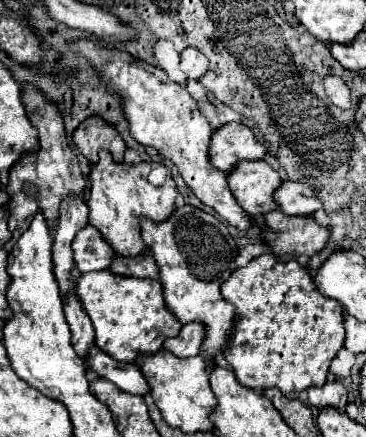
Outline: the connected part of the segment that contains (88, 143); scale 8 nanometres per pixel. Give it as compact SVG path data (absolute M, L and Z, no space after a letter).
M99 116L87 118L73 134L73 144L81 150L81 154L95 164L99 160L99 152L107 150L115 162L123 162L125 142L115 130L115 126L103 122Z

